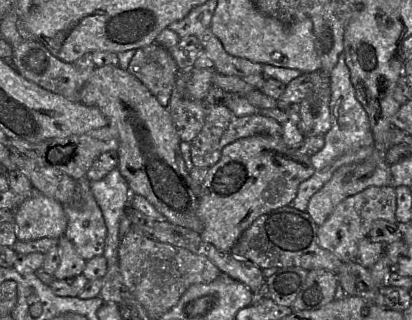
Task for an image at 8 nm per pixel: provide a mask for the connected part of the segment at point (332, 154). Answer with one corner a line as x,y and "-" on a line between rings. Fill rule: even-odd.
344,51
339,55
337,64
330,73
330,89
331,128
324,134
324,147
310,157
311,164
315,169
313,175
299,185
295,199
289,204
289,207
302,212
307,212
310,198
331,179
337,169
344,165
363,162
374,150
374,139
369,119
362,105
356,100
349,69
345,63

